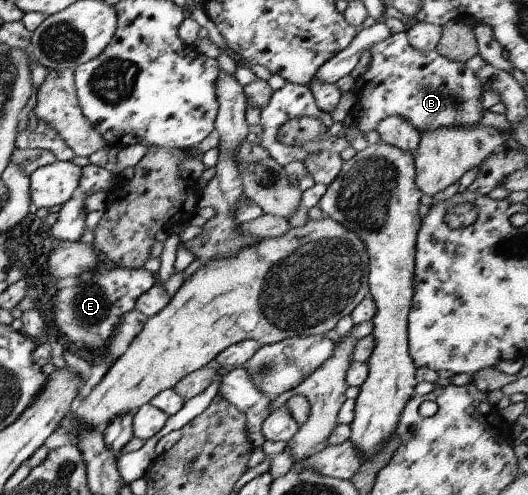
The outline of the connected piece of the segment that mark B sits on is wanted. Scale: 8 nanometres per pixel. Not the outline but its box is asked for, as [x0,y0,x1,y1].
[355,32,483,134]

